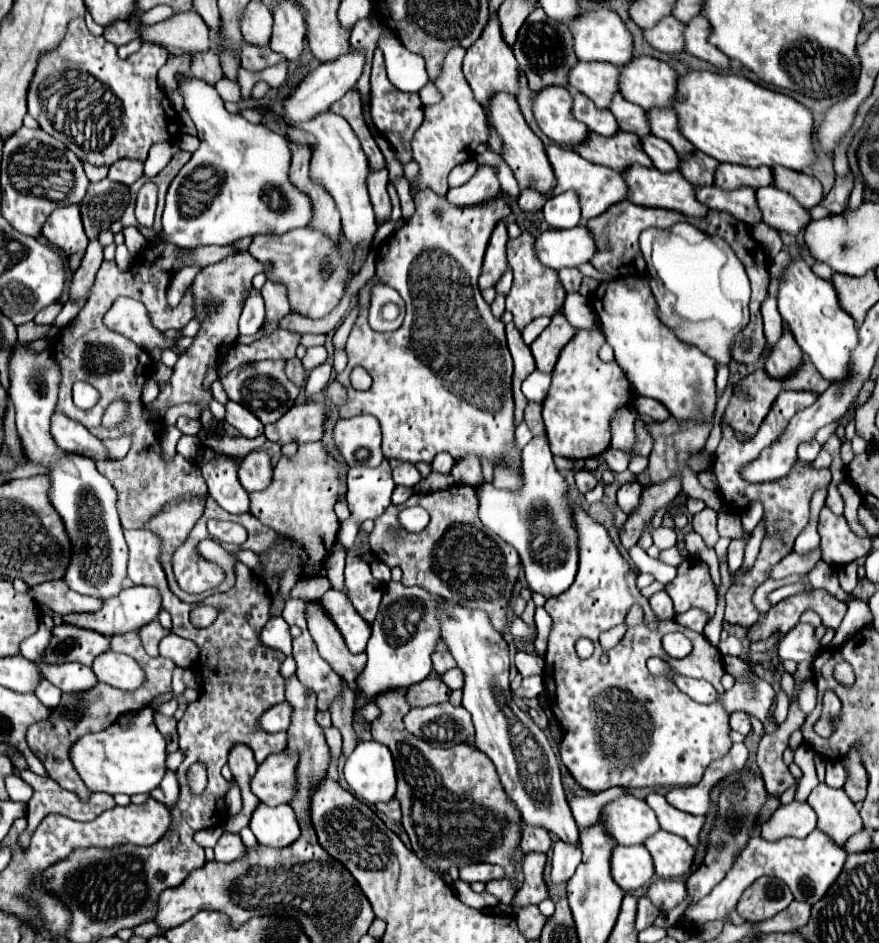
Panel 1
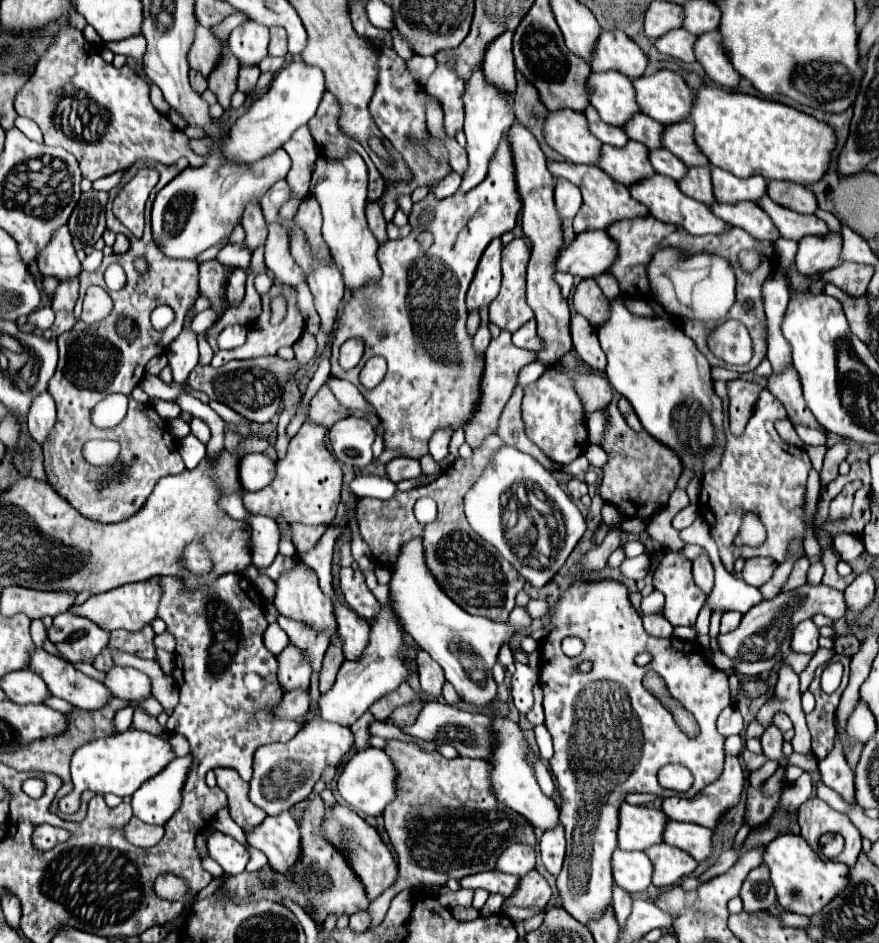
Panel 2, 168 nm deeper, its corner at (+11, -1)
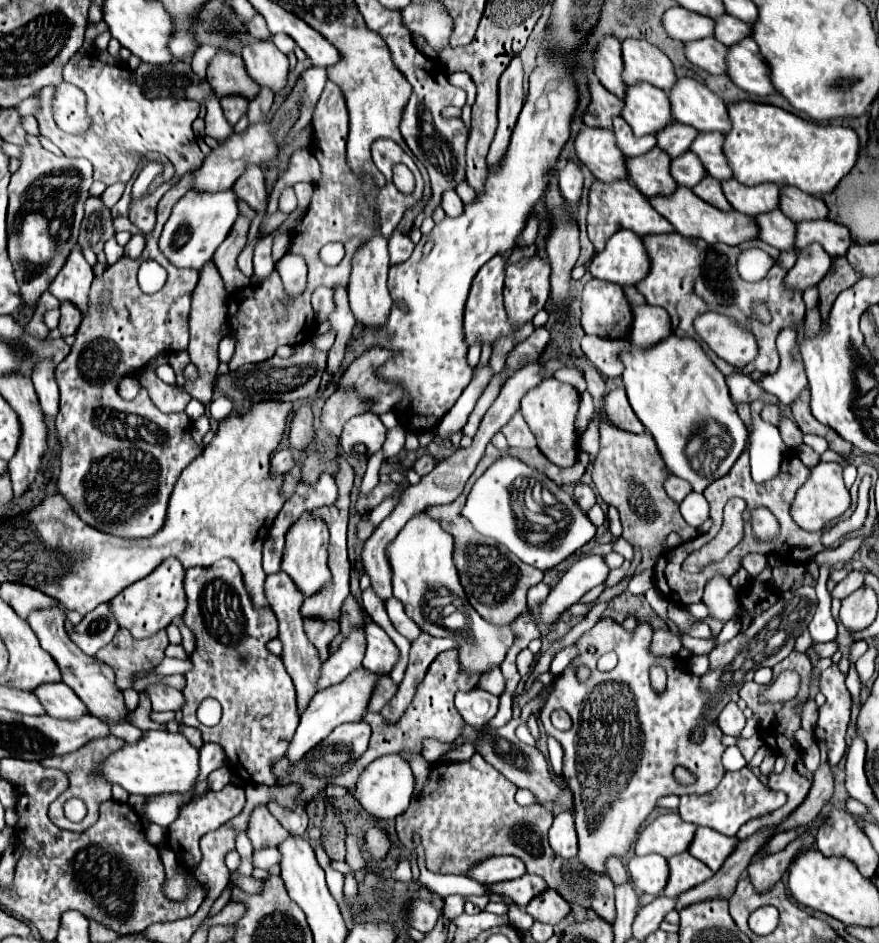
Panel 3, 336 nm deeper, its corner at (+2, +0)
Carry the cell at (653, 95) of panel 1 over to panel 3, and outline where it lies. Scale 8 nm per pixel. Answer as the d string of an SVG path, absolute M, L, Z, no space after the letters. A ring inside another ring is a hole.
M678 79L668 93L672 113L678 123L690 125L702 133L730 131L730 117L724 101L696 79Z

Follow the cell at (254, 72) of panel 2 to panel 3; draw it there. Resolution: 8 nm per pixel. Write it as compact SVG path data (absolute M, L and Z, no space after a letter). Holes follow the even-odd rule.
M260 89L260 95L250 101L248 105L248 123L254 125L258 121L268 121L270 107L272 107L272 91L270 89Z

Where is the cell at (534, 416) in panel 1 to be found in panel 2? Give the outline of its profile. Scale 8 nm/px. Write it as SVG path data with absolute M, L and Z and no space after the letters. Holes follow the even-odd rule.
M515 388L513 396L509 398L501 420L499 420L499 430L497 434L505 440L507 446L513 446L521 452L531 454L535 460L539 460L541 464L550 471L555 471L560 468L558 464L549 459L525 434L525 424L521 420L521 398L523 398L523 390Z

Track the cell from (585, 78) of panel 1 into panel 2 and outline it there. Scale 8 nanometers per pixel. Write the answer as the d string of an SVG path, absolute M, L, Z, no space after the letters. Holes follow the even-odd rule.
M591 72L587 78L587 90L589 104L607 124L623 126L639 112L631 80L619 72Z

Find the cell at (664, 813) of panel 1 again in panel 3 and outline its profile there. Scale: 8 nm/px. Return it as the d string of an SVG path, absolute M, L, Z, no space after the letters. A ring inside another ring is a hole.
M698 827L696 837L688 851L716 873L724 865L726 857L730 857L730 853L736 849L736 845L738 845L736 837L726 837L714 829Z

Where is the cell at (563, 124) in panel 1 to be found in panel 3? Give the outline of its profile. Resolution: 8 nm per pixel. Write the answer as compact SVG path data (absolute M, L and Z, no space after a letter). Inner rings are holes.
M584 127L576 137L576 155L600 181L628 179L626 157L608 129Z

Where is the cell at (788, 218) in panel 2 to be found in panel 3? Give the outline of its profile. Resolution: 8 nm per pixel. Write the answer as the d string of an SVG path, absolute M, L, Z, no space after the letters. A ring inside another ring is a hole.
M830 219L798 223L796 247L802 249L812 243L820 243L830 257L840 257L840 255L846 255L848 247L852 245L852 239L844 225L838 225Z

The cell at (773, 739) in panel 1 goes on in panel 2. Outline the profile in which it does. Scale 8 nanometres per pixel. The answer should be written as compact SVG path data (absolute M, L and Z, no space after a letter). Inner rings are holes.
M745 750L745 752L743 752L743 760L745 760L747 770L751 770L751 772L759 770L759 768L767 762L765 754L753 754L753 752L749 752L749 750Z

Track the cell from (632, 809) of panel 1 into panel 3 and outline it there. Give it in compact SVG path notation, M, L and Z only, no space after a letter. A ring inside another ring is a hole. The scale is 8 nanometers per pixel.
M662 813L642 831L636 843L636 855L658 853L666 859L674 857L688 851L694 833L696 825L682 821L678 813Z

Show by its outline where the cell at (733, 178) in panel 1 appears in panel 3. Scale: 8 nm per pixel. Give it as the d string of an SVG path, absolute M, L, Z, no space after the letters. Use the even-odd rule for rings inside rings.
M728 179L722 181L722 189L730 205L744 215L760 215L760 213L774 211L780 201L780 187L774 183L746 187L736 179Z

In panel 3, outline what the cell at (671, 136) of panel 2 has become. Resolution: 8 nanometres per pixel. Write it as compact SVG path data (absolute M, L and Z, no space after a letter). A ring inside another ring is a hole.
M700 133L694 139L690 151L700 157L706 171L714 179L728 181L728 179L732 179L732 173L730 173L730 165L726 161L726 157L722 153L722 141L724 141L722 133Z

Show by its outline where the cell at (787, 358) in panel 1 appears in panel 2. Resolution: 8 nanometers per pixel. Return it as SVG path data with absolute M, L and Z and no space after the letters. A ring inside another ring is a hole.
M791 364L785 366L781 374L771 372L767 376L767 390L777 396L777 400L785 406L793 424L805 424L821 430L817 420L813 418L813 414L809 414L809 408L805 406L805 398L801 394L801 380L797 378L797 370L793 370Z

